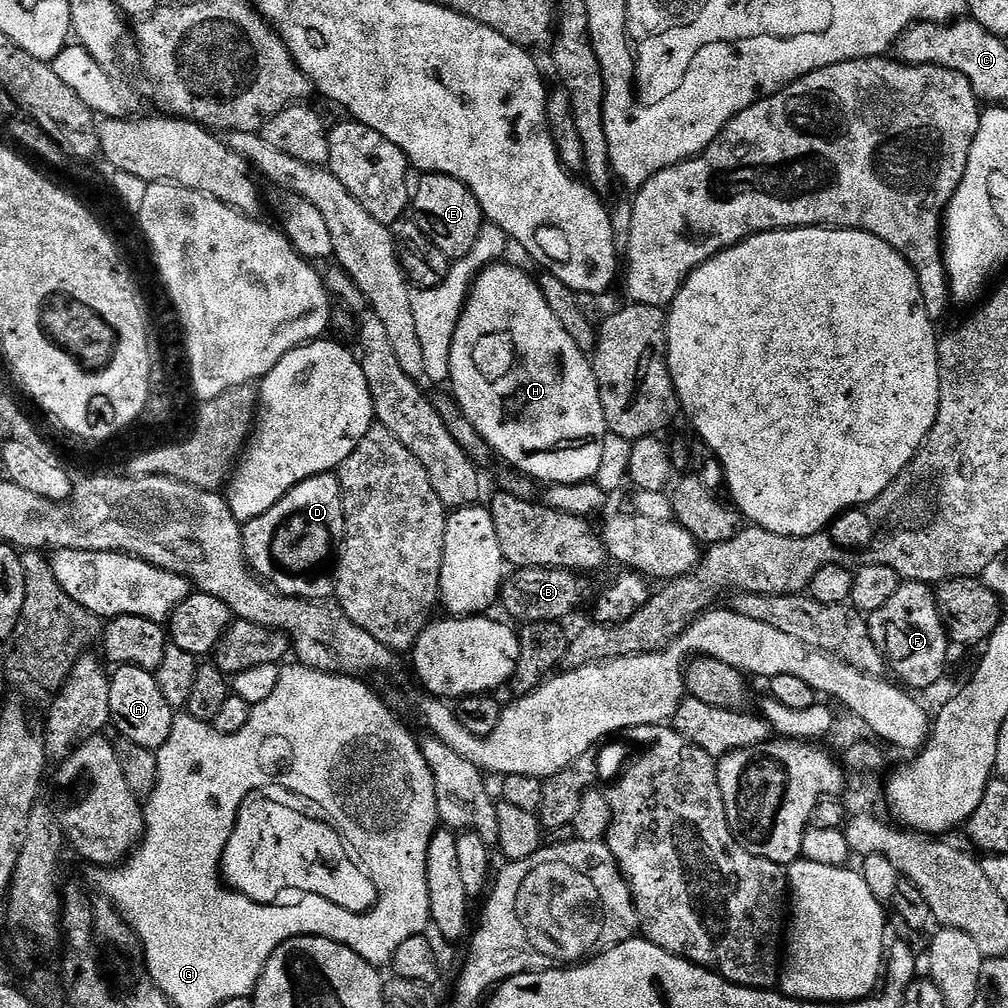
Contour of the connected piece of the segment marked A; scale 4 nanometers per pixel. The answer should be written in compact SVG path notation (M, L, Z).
M122 664L111 673L110 679L111 727L116 727L123 739L138 742L138 746L159 750L172 733L174 709L170 702L166 702L155 675L138 666Z

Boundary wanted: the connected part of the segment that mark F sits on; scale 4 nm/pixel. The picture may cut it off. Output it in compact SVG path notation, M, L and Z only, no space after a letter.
M917 580L901 583L898 594L882 610L871 613L870 623L872 640L884 651L885 661L891 671L892 668L896 671L895 679L905 689L932 688L943 678L950 641L936 605L936 593L929 585L919 584Z

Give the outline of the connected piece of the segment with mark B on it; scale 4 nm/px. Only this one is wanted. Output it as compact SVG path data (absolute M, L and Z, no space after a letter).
M518 568L505 579L503 588L498 597L499 607L504 607L514 619L520 620L521 625L533 624L534 622L564 622L571 614L572 608L576 608L588 596L587 575L571 572L568 568Z

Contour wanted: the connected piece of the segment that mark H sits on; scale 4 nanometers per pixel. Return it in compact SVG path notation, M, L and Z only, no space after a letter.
M497 262L489 265L476 277L468 295L464 312L460 316L457 329L454 331L453 346L450 348L449 374L450 392L455 396L464 417L478 430L480 437L487 442L489 449L496 452L508 464L513 464L515 471L529 480L539 482L541 485L550 484L583 484L591 481L596 475L598 466L602 466L602 446L609 436L608 423L602 410L602 398L598 394L598 382L594 378L591 359L576 345L574 338L562 330L562 322L554 318L554 310L546 306L546 298L542 294L539 283L532 280L520 268L515 268L507 262Z

